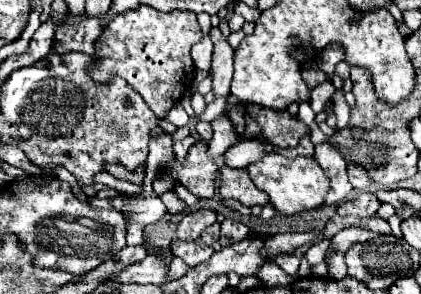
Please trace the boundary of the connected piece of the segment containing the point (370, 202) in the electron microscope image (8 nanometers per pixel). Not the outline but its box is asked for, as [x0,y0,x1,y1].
[337,192,379,218]

